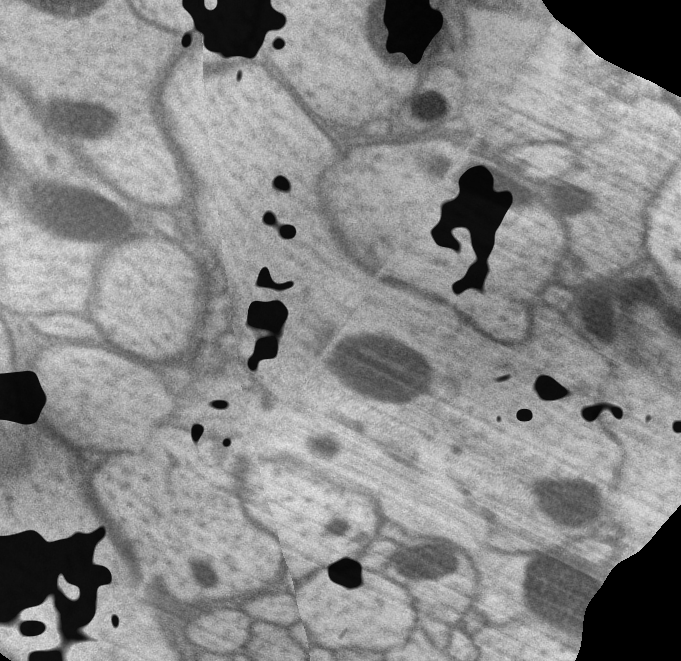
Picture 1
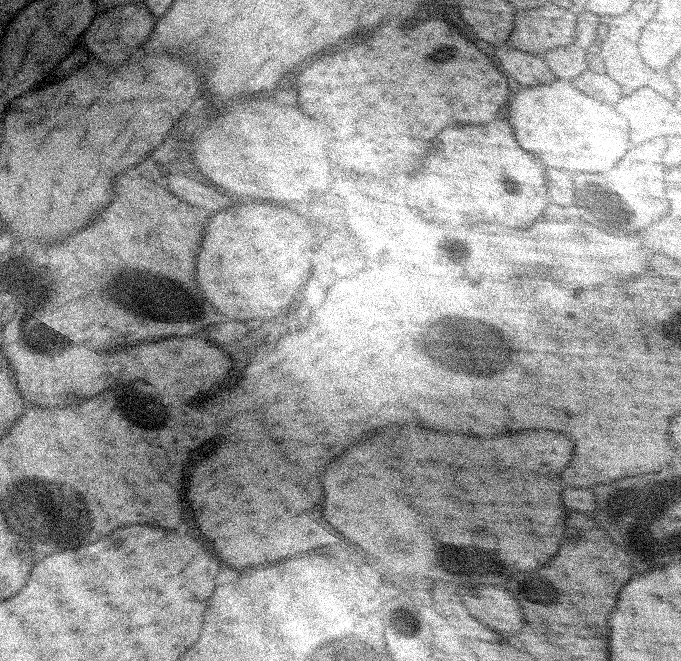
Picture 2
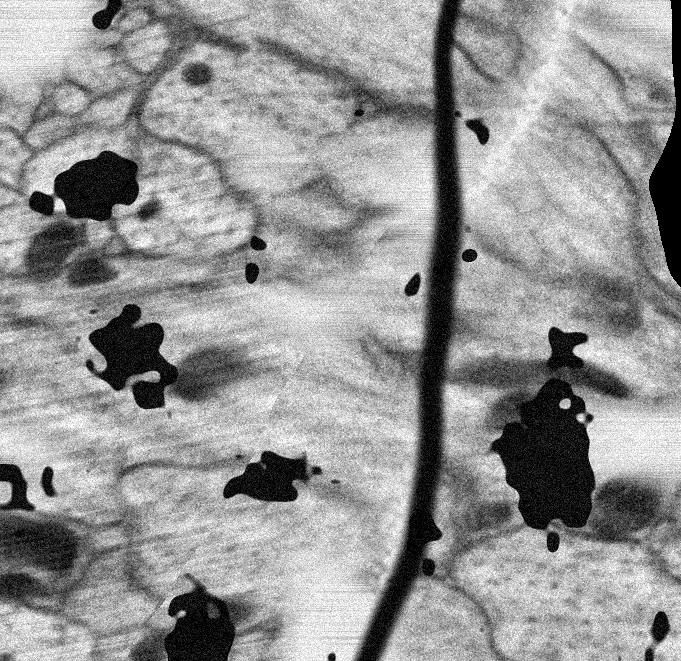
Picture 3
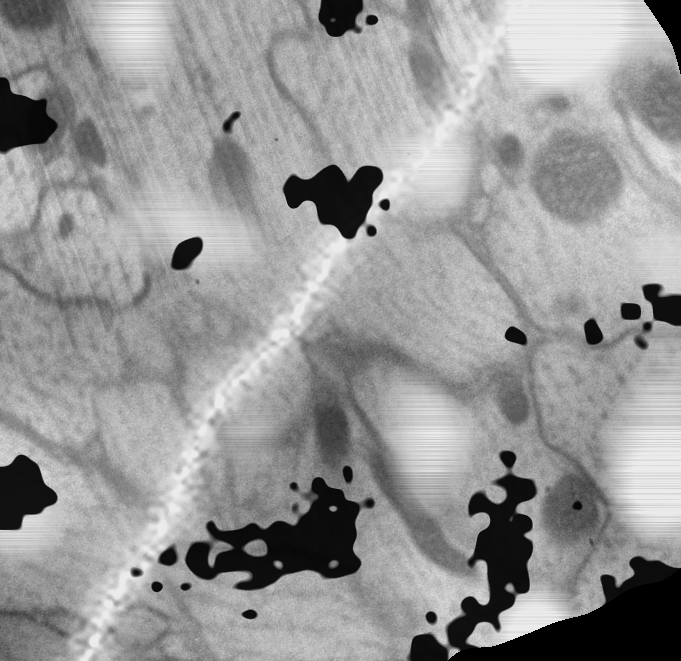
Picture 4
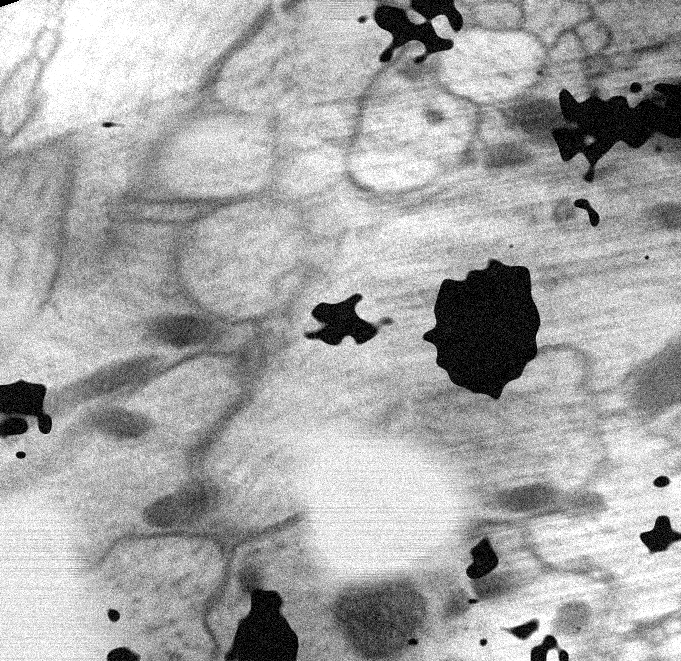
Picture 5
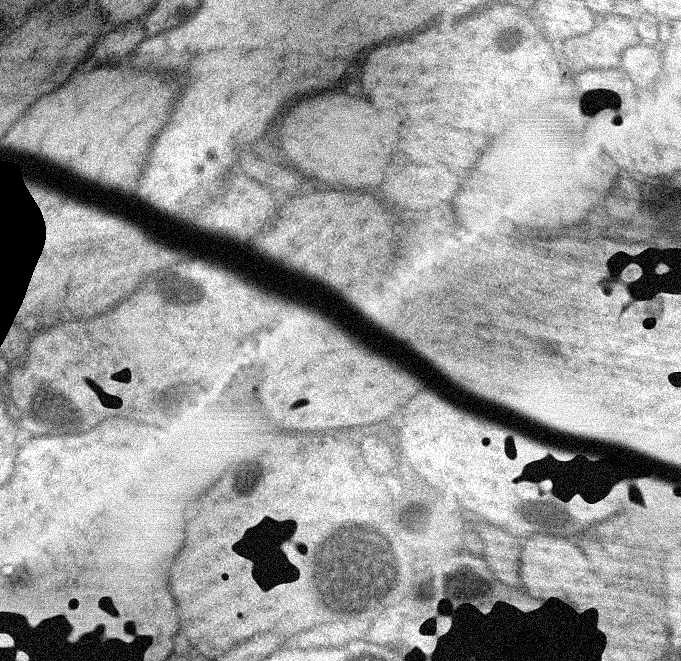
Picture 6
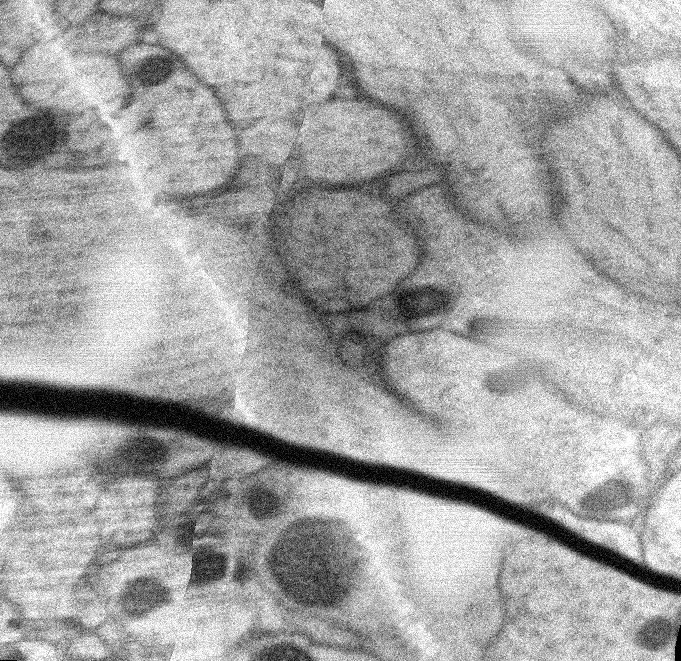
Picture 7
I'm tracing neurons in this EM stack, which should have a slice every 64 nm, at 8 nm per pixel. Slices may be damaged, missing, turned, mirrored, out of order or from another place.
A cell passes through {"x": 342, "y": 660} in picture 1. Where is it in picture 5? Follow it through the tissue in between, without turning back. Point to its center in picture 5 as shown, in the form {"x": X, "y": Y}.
{"x": 506, "y": 13}

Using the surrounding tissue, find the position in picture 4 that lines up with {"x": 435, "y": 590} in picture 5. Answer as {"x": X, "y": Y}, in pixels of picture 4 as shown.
{"x": 542, "y": 122}

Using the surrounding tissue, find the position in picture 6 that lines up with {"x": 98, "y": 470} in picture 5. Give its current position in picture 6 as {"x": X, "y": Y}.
{"x": 125, "y": 332}

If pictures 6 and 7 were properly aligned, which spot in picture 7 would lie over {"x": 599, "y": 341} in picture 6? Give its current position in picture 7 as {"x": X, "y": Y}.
{"x": 86, "y": 277}

